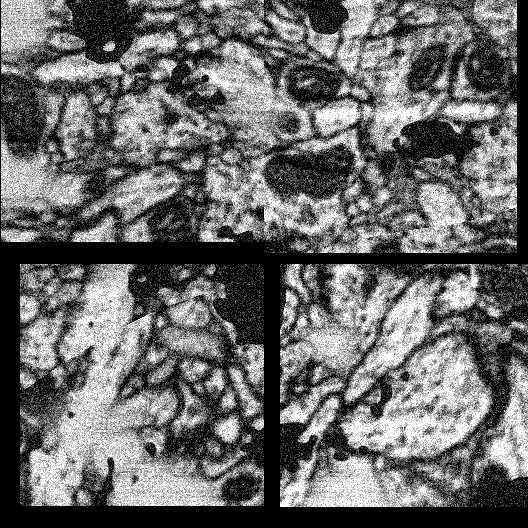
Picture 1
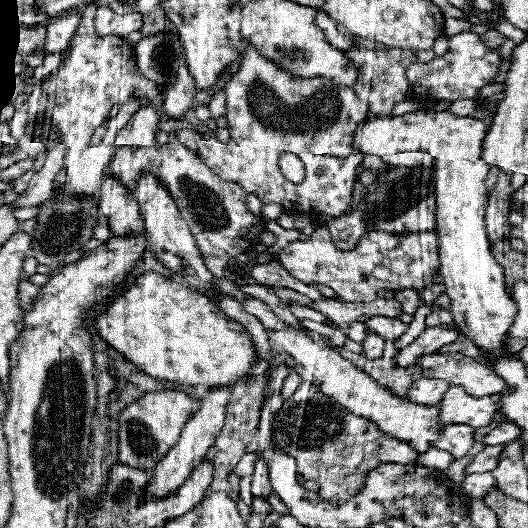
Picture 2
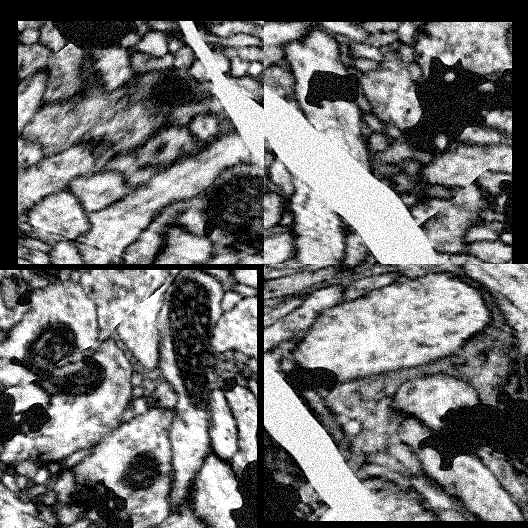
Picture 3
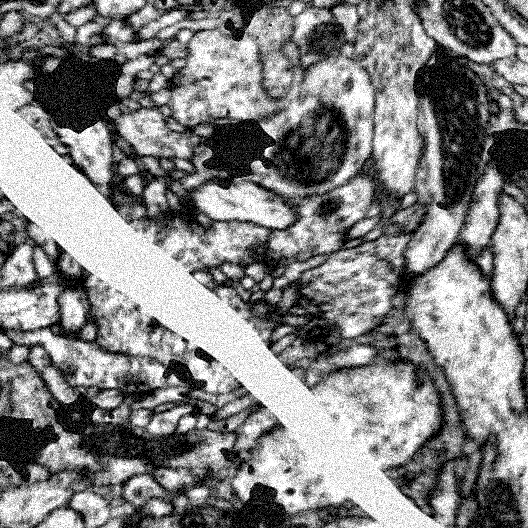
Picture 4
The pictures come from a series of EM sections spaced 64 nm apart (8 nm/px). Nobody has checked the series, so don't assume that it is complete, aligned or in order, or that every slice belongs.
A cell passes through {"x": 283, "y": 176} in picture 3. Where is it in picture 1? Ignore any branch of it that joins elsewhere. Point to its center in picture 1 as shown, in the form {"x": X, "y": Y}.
{"x": 76, "y": 133}

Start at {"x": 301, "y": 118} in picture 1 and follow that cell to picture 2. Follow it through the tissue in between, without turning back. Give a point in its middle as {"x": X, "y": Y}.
{"x": 340, "y": 38}

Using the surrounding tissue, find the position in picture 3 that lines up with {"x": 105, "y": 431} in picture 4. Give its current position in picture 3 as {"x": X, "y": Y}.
{"x": 149, "y": 78}

